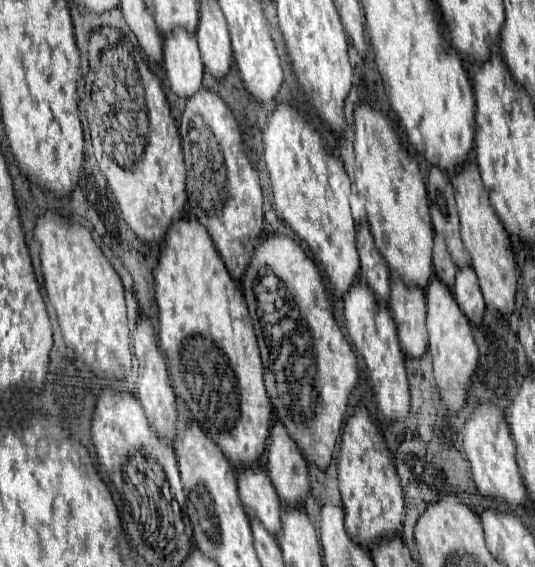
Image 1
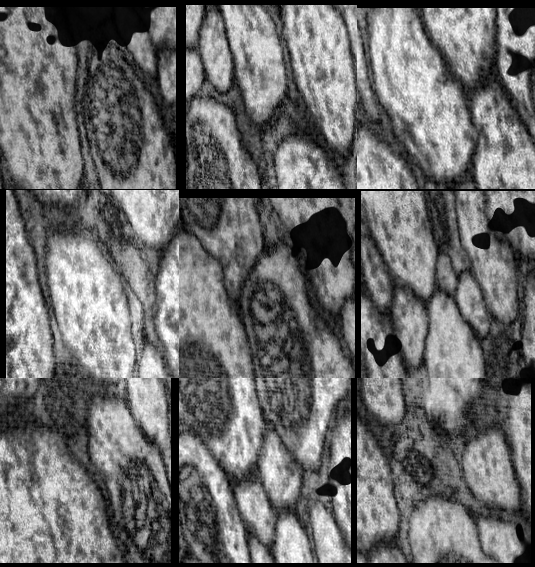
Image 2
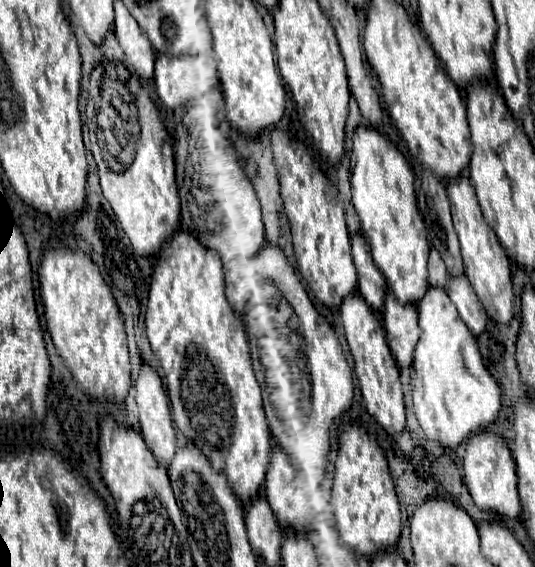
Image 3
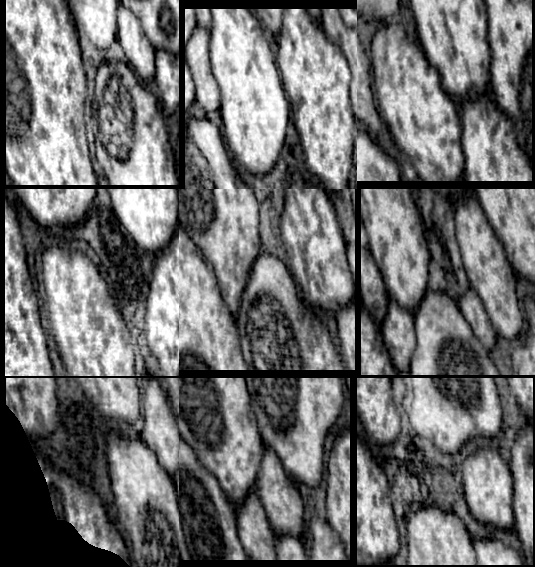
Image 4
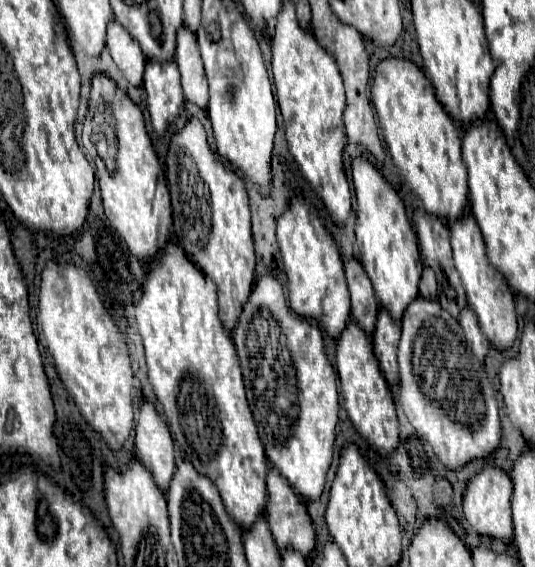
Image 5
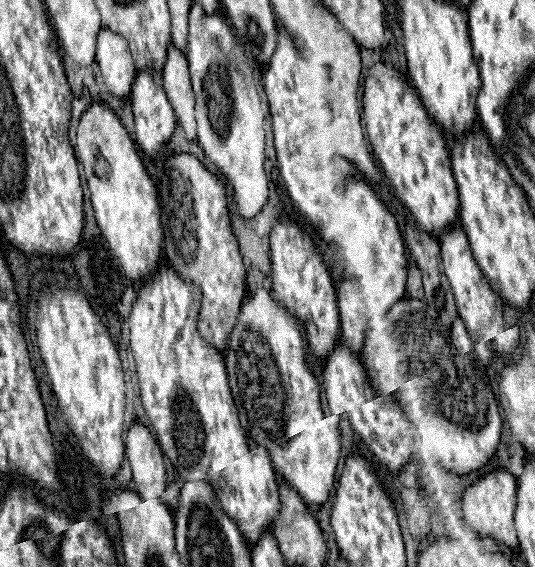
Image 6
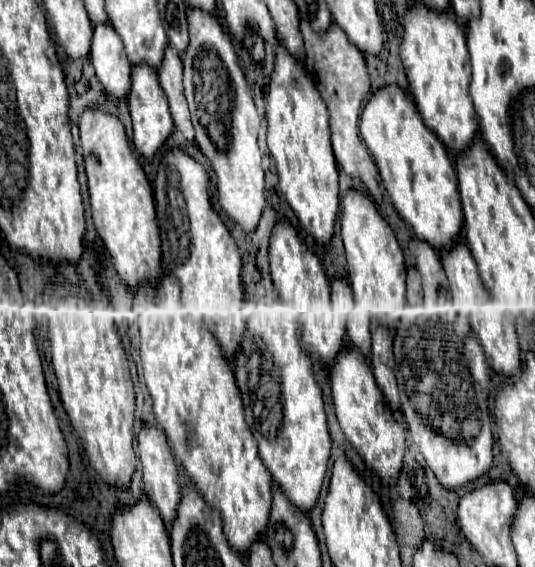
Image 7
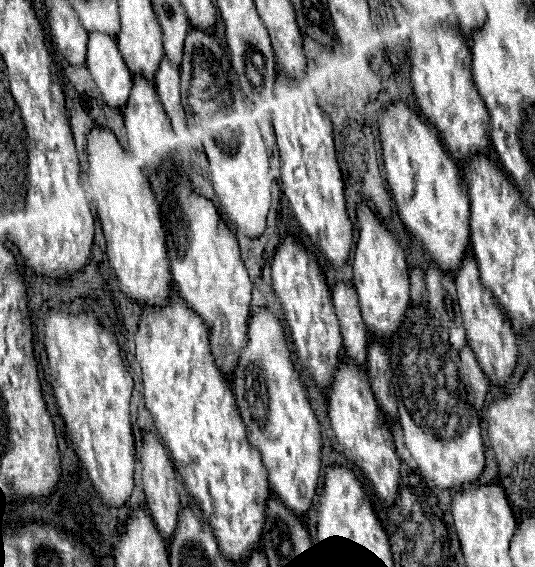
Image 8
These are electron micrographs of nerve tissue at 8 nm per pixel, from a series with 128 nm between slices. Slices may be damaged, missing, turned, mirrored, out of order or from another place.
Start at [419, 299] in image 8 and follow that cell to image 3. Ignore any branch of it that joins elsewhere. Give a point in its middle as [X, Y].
[438, 273]

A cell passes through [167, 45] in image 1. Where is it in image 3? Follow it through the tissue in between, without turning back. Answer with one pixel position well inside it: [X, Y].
[175, 81]

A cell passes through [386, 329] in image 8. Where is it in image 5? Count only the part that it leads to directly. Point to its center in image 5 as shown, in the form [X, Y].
[388, 247]

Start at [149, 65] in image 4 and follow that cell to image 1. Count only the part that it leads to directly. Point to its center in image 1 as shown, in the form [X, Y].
[141, 23]

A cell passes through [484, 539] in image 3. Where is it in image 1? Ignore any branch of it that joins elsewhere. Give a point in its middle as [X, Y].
[507, 538]

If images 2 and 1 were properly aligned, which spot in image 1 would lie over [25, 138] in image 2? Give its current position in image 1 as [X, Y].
[27, 132]

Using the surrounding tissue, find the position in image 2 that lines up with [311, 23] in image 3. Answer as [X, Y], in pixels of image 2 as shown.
[319, 31]

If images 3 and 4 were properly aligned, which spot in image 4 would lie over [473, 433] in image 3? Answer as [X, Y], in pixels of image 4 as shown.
[471, 435]

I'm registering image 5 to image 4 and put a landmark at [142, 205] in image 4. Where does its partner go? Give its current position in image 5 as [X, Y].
[138, 207]

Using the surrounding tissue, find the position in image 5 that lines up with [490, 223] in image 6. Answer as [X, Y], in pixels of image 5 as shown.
[499, 225]

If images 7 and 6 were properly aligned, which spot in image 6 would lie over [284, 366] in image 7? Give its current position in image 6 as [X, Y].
[273, 374]

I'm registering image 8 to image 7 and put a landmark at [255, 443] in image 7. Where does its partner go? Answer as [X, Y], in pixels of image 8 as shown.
[254, 441]

